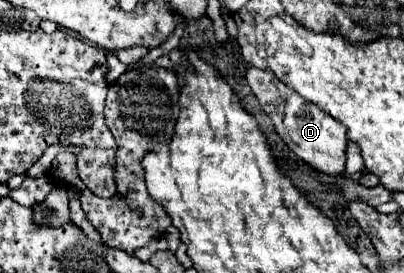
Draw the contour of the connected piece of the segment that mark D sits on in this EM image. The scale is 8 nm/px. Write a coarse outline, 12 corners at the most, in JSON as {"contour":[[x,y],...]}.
{"contour":[[272,71],[246,81],[280,137],[326,175],[346,163],[346,127]]}

